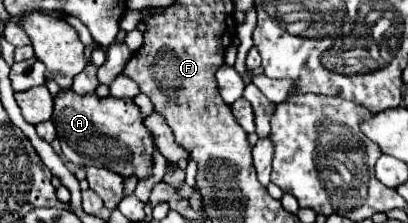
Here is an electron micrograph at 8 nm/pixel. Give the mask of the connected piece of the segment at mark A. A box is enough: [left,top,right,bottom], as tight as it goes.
[54,89,154,179]

